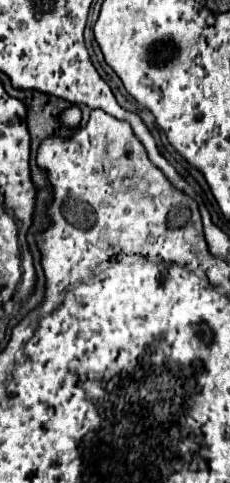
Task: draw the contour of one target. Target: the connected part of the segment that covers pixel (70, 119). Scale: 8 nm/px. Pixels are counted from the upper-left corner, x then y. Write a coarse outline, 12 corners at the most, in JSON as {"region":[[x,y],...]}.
{"region":[[77,106],[65,110],[61,122],[77,128],[81,122],[81,110]]}

